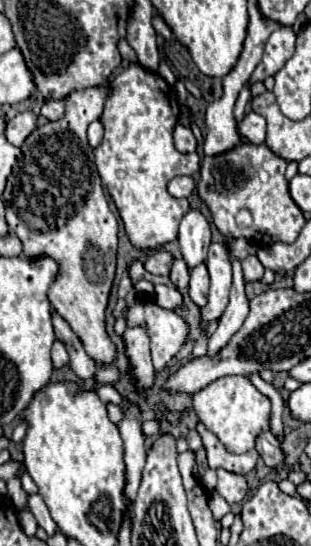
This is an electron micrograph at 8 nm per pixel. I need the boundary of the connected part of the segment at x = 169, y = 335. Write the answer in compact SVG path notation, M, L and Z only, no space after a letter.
M149 295L127 309L125 315L127 327L143 327L151 341L151 359L153 367L161 371L183 347L189 325L175 309L159 307Z

